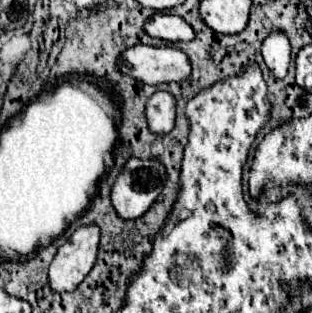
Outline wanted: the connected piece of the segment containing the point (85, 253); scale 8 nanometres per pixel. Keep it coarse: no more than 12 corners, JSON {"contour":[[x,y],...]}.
{"contour":[[77,228],[49,266],[53,292],[75,290],[95,264],[99,228]]}

